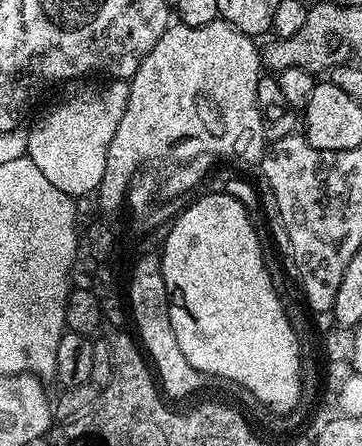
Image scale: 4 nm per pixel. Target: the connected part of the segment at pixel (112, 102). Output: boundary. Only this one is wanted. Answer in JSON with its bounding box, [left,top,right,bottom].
[26,79,129,199]

